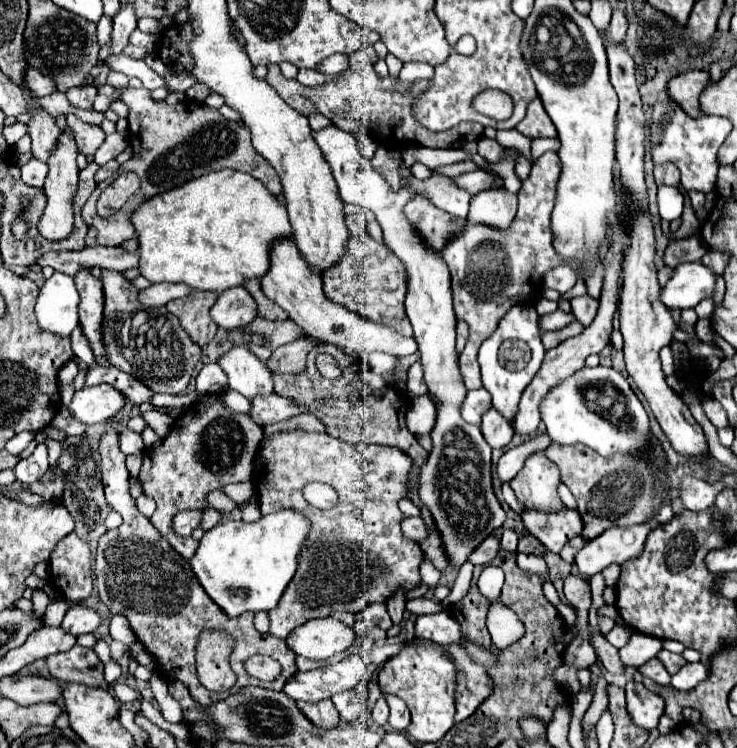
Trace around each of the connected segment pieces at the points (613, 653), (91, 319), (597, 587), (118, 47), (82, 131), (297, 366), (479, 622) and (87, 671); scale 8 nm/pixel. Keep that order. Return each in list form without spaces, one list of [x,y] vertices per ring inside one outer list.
[[[602,634],[592,638],[592,646],[594,646],[594,650],[598,654],[598,660],[604,666],[604,670],[608,670],[612,674],[624,674],[624,664],[620,662],[618,648],[608,644],[608,640]]]
[[[80,270],[80,274],[74,276],[76,288],[80,292],[80,324],[84,334],[90,340],[90,346],[94,350],[96,362],[100,366],[110,366],[106,360],[106,350],[102,344],[102,332],[100,332],[100,322],[102,322],[102,308],[104,308],[104,294],[102,294],[102,282],[92,276],[90,270]]]
[[[598,573],[591,577],[591,592],[592,592],[592,601],[604,601],[602,598],[602,592],[605,588],[605,582],[603,580],[601,573]]]
[[[120,4],[118,14],[112,18],[112,46],[110,46],[110,56],[122,54],[124,46],[128,44],[128,38],[132,34],[132,30],[136,30],[138,18],[134,14],[134,6],[132,4]]]
[[[76,116],[70,118],[70,128],[74,130],[74,138],[78,140],[78,152],[84,154],[84,156],[94,154],[100,148],[100,144],[104,142],[104,138],[106,138],[106,134],[104,134],[104,130],[100,126],[84,124]]]
[[[304,336],[292,344],[280,346],[268,358],[268,368],[274,374],[300,374],[306,370],[308,352],[318,344],[322,344],[322,340],[316,340],[312,336]]]
[[[476,566],[474,568],[474,576],[472,576],[472,584],[468,594],[450,608],[450,612],[454,614],[454,618],[460,622],[462,632],[466,638],[470,638],[472,642],[478,642],[482,646],[490,646],[490,634],[486,628],[486,612],[488,612],[488,600],[480,594],[476,580],[480,576],[480,572],[484,570],[484,566]]]
[[[74,646],[70,652],[52,654],[46,658],[46,666],[50,676],[60,684],[82,682],[86,686],[108,686],[104,682],[104,666],[90,648]]]

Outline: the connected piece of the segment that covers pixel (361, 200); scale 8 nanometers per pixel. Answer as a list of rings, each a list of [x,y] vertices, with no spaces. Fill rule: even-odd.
[[[330,124],[322,130],[314,132],[314,140],[320,146],[324,160],[328,162],[332,176],[338,184],[338,192],[340,198],[344,202],[350,204],[358,204],[362,208],[368,208],[376,214],[382,230],[384,230],[384,240],[386,244],[394,250],[394,254],[406,264],[406,272],[408,272],[408,294],[406,294],[406,312],[408,318],[412,322],[414,328],[414,340],[418,342],[418,352],[420,352],[420,364],[424,368],[424,376],[438,376],[438,394],[432,392],[432,398],[436,400],[436,424],[432,428],[432,452],[428,454],[428,460],[420,466],[420,474],[418,474],[418,496],[420,502],[430,510],[436,528],[440,532],[442,538],[442,546],[448,558],[448,564],[454,568],[460,568],[466,560],[468,554],[472,554],[472,550],[476,550],[476,546],[480,546],[480,542],[484,542],[484,538],[488,538],[496,528],[500,528],[506,520],[506,512],[502,510],[496,494],[494,494],[494,486],[492,486],[492,472],[490,472],[490,452],[492,448],[488,446],[488,442],[484,440],[482,432],[478,426],[470,426],[468,422],[462,420],[460,416],[460,406],[466,398],[466,386],[460,378],[460,368],[458,368],[458,352],[456,352],[456,316],[452,310],[452,290],[450,290],[450,272],[444,264],[444,260],[440,256],[436,256],[430,248],[426,248],[426,244],[418,238],[418,234],[414,232],[414,226],[404,218],[404,206],[416,198],[416,194],[420,196],[428,196],[430,202],[434,202],[434,206],[446,210],[448,214],[452,214],[454,218],[466,218],[464,212],[468,212],[468,202],[470,202],[470,194],[460,190],[458,186],[452,186],[452,178],[442,176],[442,174],[432,174],[426,180],[418,180],[408,176],[408,184],[400,190],[400,192],[392,192],[390,186],[384,182],[384,178],[380,174],[376,174],[376,170],[370,166],[368,160],[362,158],[356,138],[350,132],[340,130],[338,126]]]

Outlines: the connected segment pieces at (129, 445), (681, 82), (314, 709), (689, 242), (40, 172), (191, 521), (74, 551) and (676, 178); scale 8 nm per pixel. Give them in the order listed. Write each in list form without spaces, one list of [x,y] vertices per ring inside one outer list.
[[[122,428],[122,452],[124,454],[142,454],[144,452],[142,436],[130,428]]]
[[[688,70],[684,74],[674,76],[668,82],[668,94],[674,102],[678,102],[686,110],[686,114],[690,114],[692,118],[698,118],[702,116],[698,96],[706,84],[708,84],[706,70]]]
[[[322,700],[318,704],[308,704],[308,702],[298,702],[296,704],[300,712],[318,728],[330,730],[332,726],[338,724],[338,710],[330,700]]]
[[[698,234],[684,240],[672,240],[666,248],[664,264],[676,268],[680,262],[698,262],[706,252],[708,252],[708,244]]]
[[[36,158],[22,166],[22,180],[32,188],[42,188],[48,173],[48,165]]]
[[[182,510],[176,514],[172,528],[180,536],[190,536],[192,530],[196,530],[200,526],[200,520],[202,520],[200,510]]]
[[[72,532],[50,556],[50,580],[64,598],[84,602],[92,592],[90,564],[90,546]]]
[[[666,164],[666,166],[656,166],[656,178],[658,184],[666,184],[666,186],[680,186],[680,172],[676,170],[676,166]]]

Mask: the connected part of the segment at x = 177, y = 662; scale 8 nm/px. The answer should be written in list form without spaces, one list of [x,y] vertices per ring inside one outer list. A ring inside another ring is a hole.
[[[110,424],[108,432],[100,440],[100,454],[102,454],[102,484],[106,488],[106,500],[108,504],[122,514],[124,522],[116,530],[108,530],[98,544],[96,554],[96,584],[100,586],[100,600],[108,606],[112,614],[122,614],[130,622],[138,642],[144,644],[144,648],[154,656],[156,670],[164,680],[178,680],[188,690],[190,696],[204,704],[212,706],[218,700],[224,700],[232,694],[238,694],[246,686],[262,686],[270,690],[282,690],[284,682],[292,678],[292,674],[298,672],[296,668],[296,654],[286,646],[284,640],[272,636],[272,634],[260,634],[252,618],[254,614],[244,614],[238,618],[228,618],[222,610],[216,608],[208,600],[208,594],[204,594],[204,588],[200,582],[196,582],[196,576],[192,574],[190,562],[180,558],[176,550],[162,538],[162,534],[150,524],[146,516],[142,516],[134,500],[128,492],[128,470],[126,470],[126,456],[118,448],[118,434],[116,424]],[[204,630],[218,630],[226,632],[234,638],[234,650],[230,654],[230,666],[238,676],[238,682],[232,690],[226,692],[210,692],[206,690],[196,676],[196,640]],[[256,654],[268,654],[276,658],[282,664],[282,674],[274,682],[260,682],[252,678],[244,670],[244,662],[250,656]]]

